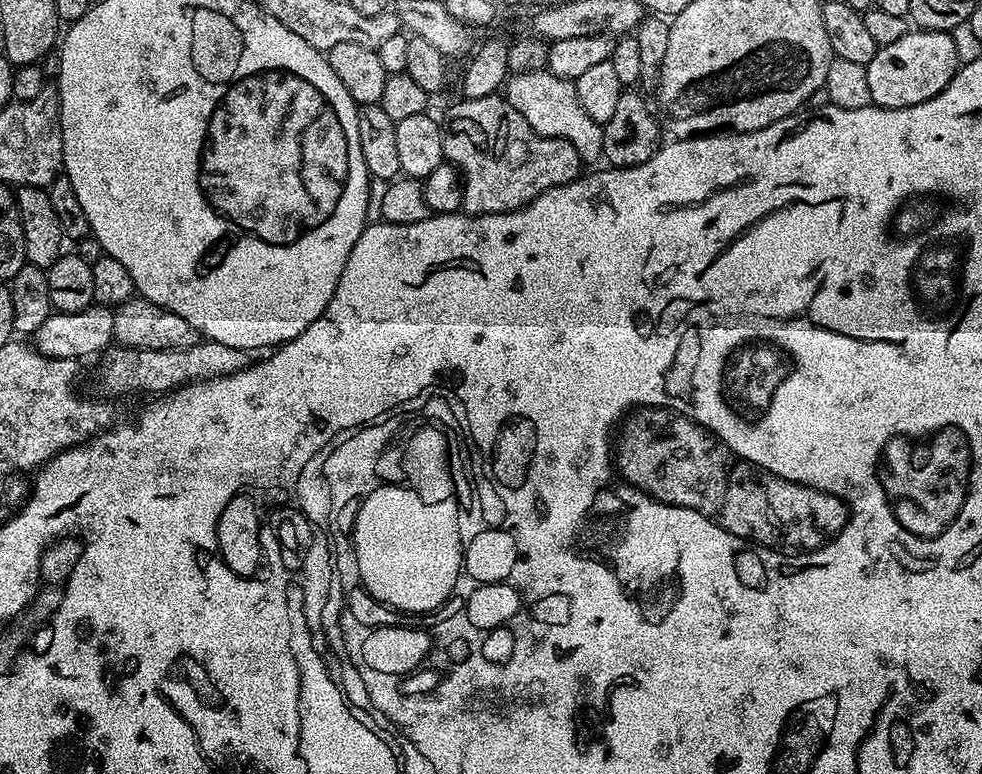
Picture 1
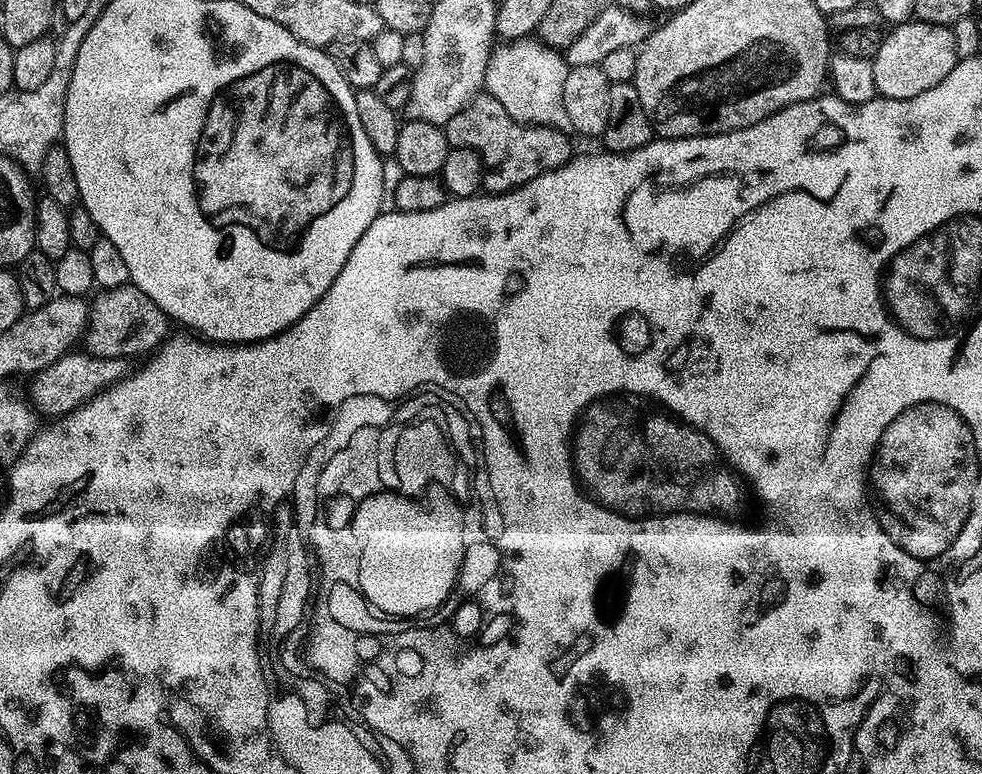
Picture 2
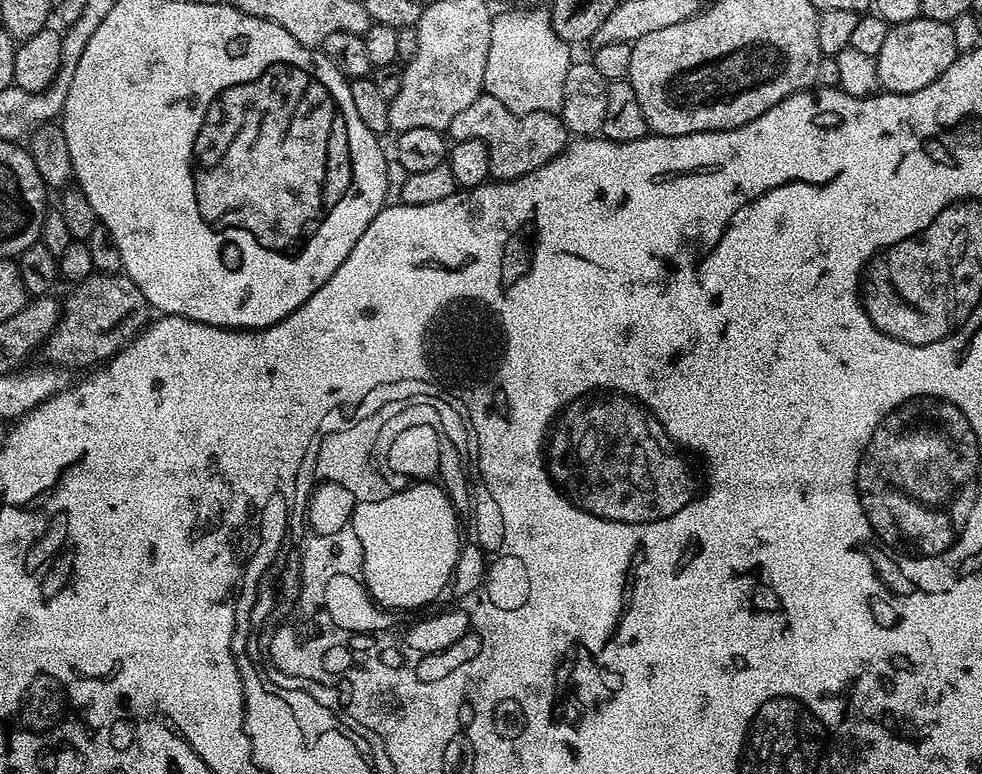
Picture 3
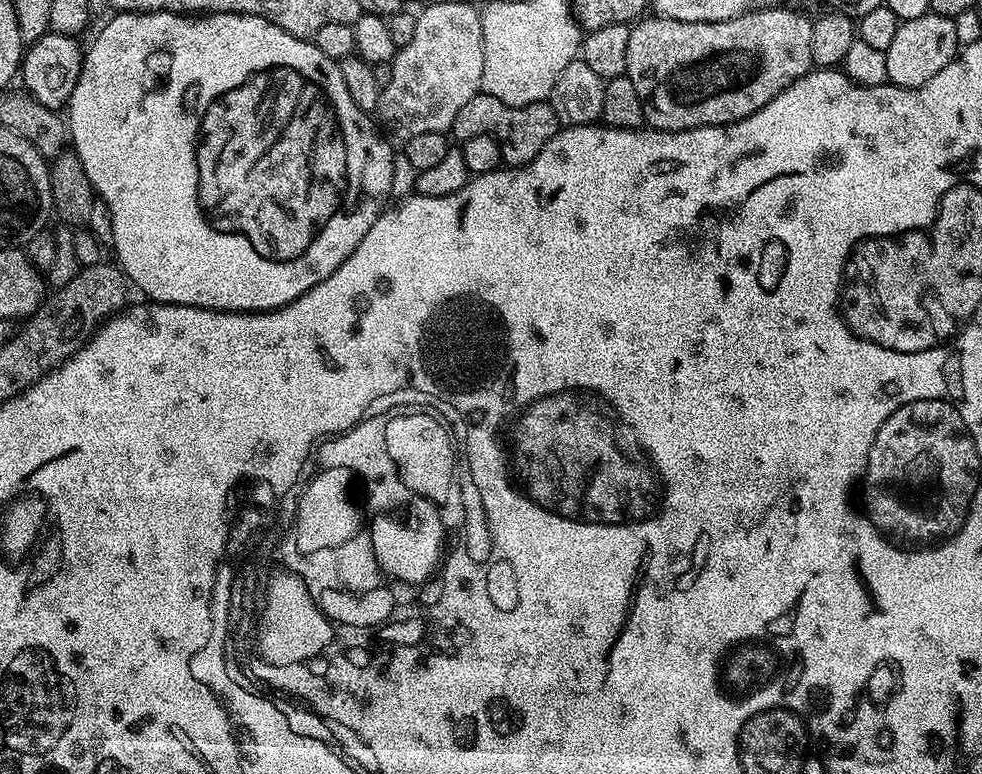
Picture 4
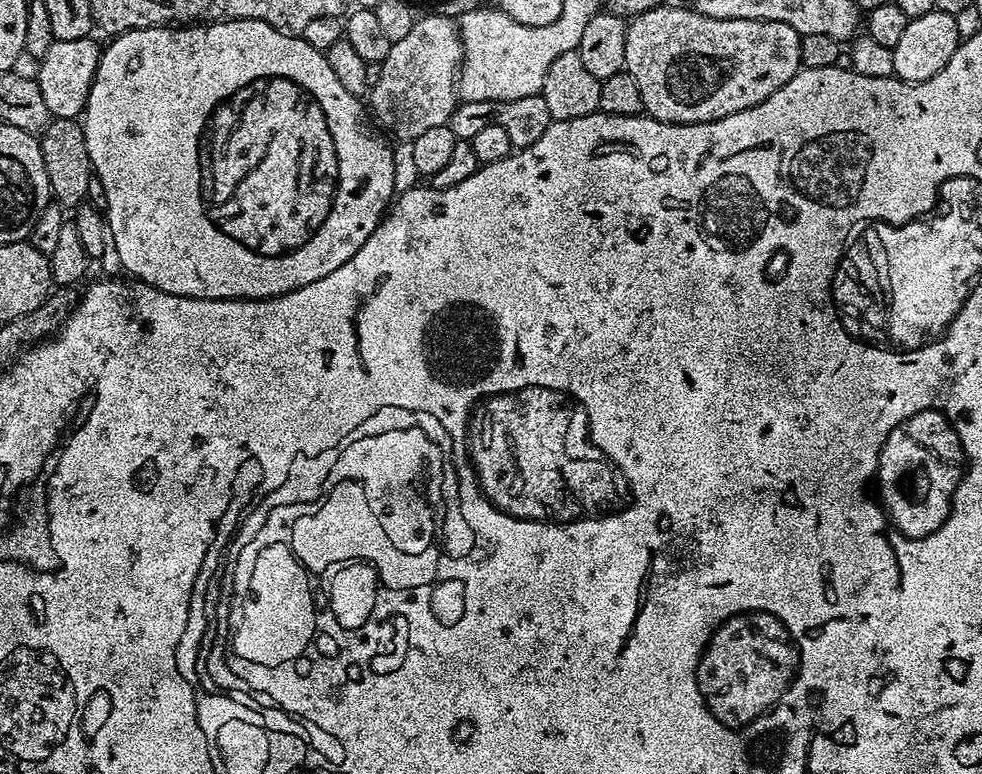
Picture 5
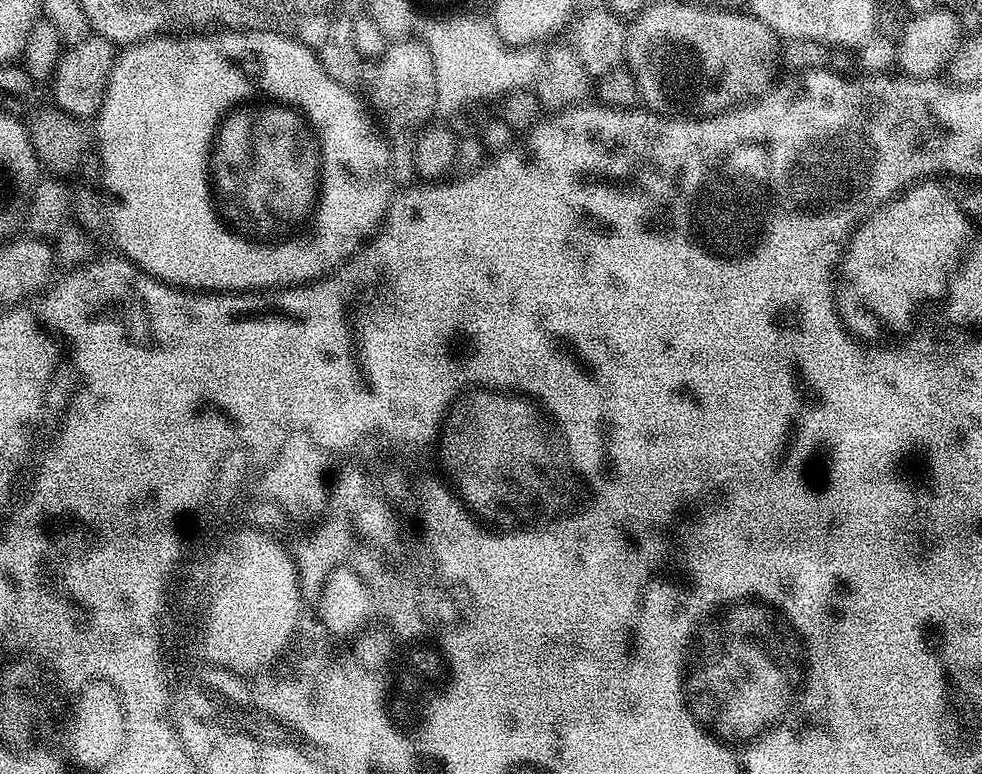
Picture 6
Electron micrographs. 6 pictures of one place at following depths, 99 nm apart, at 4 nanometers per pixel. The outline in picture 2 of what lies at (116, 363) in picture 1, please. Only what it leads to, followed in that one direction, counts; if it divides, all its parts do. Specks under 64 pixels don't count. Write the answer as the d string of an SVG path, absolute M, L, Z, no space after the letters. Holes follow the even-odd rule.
M87 350L68 352L62 358L58 358L54 366L46 366L46 370L35 373L37 407L41 413L46 412L52 416L50 418L66 416L69 412L81 408L83 404L95 398L105 388L124 379L129 371L128 364L127 359L94 356Z

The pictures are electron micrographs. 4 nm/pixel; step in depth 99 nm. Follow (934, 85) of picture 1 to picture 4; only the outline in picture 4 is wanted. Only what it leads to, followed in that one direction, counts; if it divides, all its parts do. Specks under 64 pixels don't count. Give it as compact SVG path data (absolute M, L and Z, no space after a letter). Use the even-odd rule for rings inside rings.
M929 14L903 21L898 26L898 34L894 34L894 42L890 42L890 46L884 51L888 80L903 88L922 86L930 82L930 78L938 74L938 70L956 59L960 47L953 17Z

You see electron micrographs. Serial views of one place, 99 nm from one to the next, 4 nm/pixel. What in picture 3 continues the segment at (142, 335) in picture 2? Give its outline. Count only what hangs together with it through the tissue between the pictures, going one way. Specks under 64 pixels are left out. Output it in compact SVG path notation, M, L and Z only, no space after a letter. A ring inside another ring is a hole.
M96 272L71 285L72 293L63 297L60 320L42 345L49 365L91 369L122 351L150 323L148 300L129 276L115 272Z

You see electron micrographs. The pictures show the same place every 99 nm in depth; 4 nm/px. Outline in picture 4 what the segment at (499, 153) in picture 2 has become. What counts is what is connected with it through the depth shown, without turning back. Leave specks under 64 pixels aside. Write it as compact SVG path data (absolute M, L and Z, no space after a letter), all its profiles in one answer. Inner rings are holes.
M481 90L474 98L470 98L470 102L466 102L466 106L462 106L462 110L458 110L458 118L454 118L450 132L453 137L456 135L460 142L478 134L493 136L500 147L501 161L508 166L519 166L529 164L561 127L551 103L527 104L515 108L506 102L498 102L498 98Z

